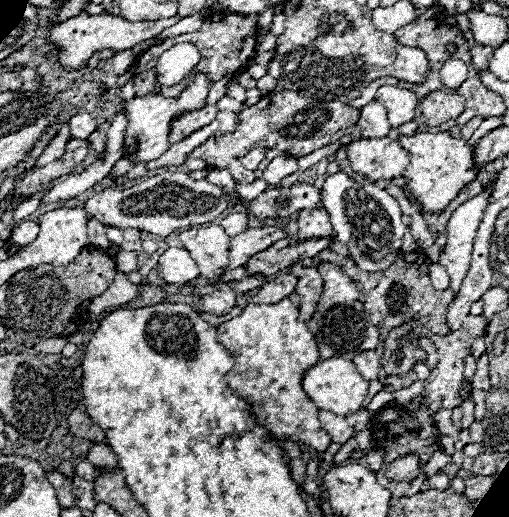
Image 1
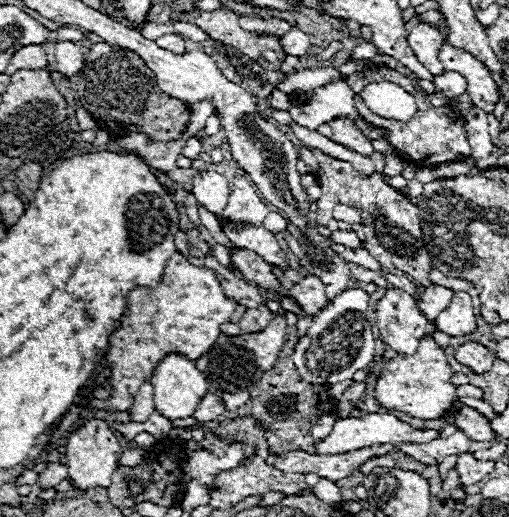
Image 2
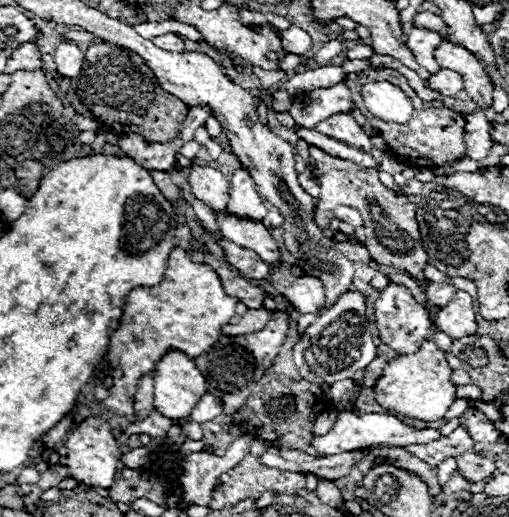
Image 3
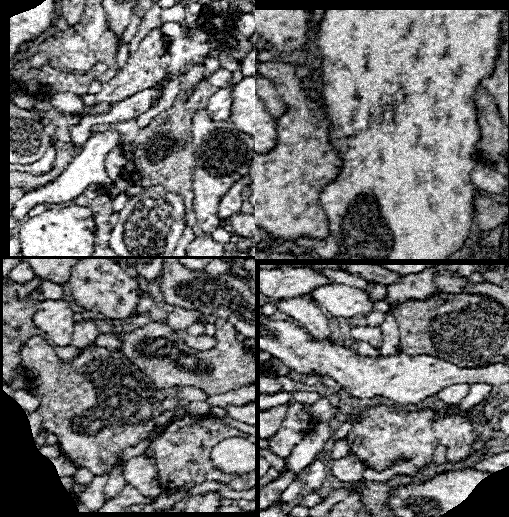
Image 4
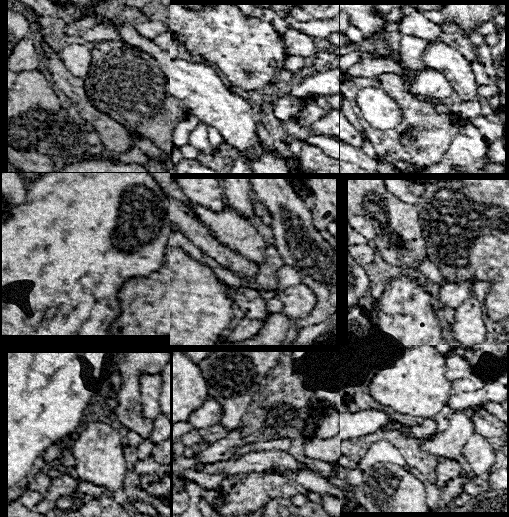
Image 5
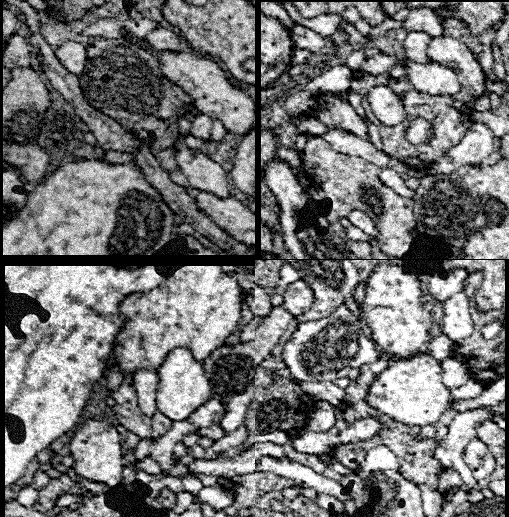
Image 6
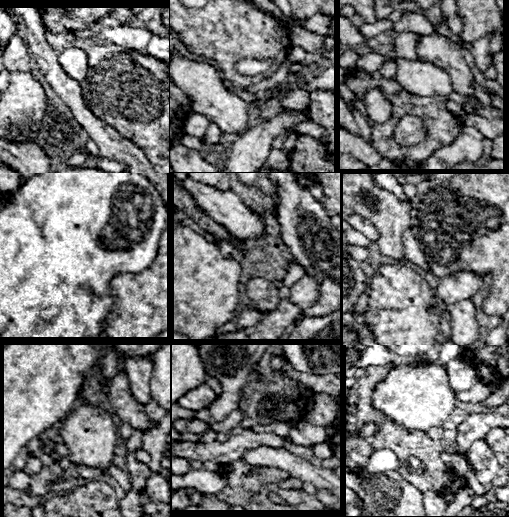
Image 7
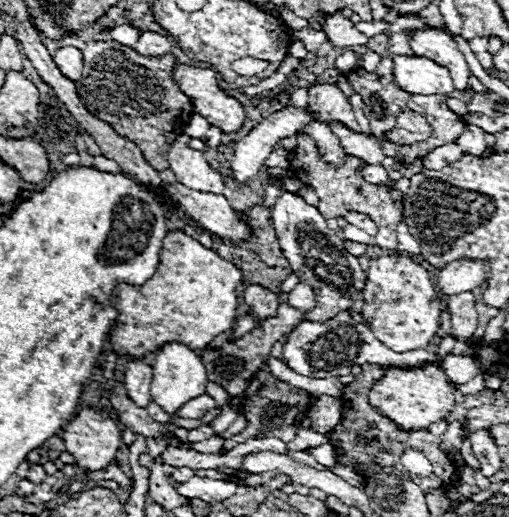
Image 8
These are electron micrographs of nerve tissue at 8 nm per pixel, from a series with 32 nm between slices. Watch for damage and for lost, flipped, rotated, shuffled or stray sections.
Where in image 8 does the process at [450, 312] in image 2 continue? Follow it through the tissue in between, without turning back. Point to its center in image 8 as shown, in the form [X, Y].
[462, 307]

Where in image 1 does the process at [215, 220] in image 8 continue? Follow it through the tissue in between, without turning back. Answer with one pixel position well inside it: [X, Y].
[245, 245]

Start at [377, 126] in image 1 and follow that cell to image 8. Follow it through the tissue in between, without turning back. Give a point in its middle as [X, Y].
[462, 276]

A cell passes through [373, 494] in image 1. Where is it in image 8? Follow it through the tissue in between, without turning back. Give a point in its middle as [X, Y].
[93, 438]

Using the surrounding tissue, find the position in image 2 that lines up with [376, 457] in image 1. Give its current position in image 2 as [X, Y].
[133, 457]

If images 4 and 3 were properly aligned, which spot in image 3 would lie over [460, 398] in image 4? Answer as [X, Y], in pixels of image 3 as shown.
[164, 35]

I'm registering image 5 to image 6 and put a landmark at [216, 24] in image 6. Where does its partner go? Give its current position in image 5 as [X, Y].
[212, 33]

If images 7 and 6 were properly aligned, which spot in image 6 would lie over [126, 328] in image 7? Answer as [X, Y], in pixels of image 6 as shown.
[137, 347]

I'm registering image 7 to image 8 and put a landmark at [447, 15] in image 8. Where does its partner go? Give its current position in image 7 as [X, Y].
[448, 17]

